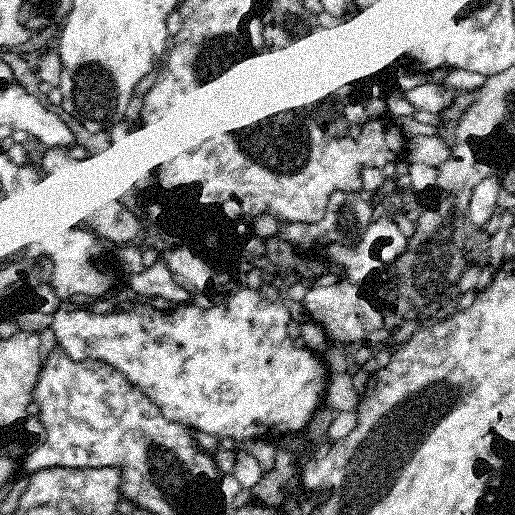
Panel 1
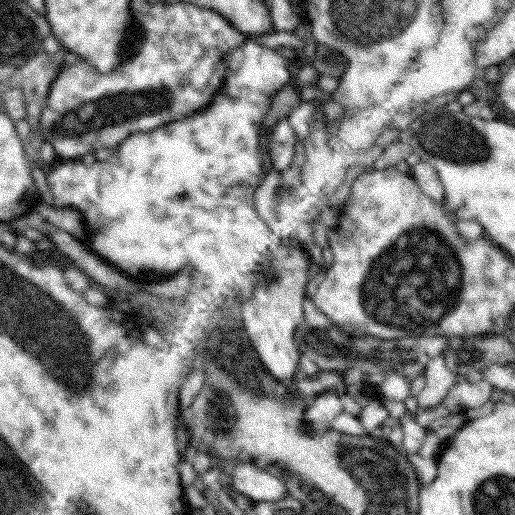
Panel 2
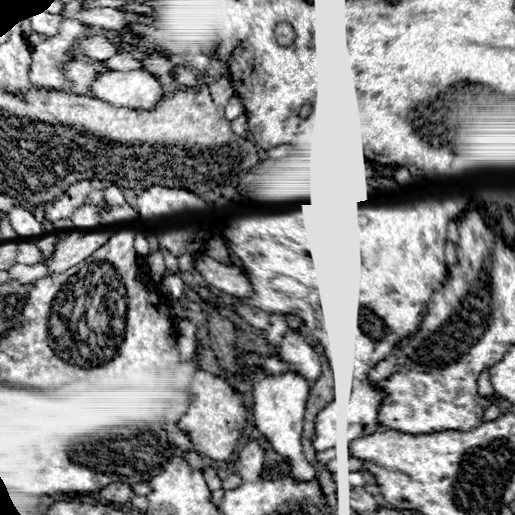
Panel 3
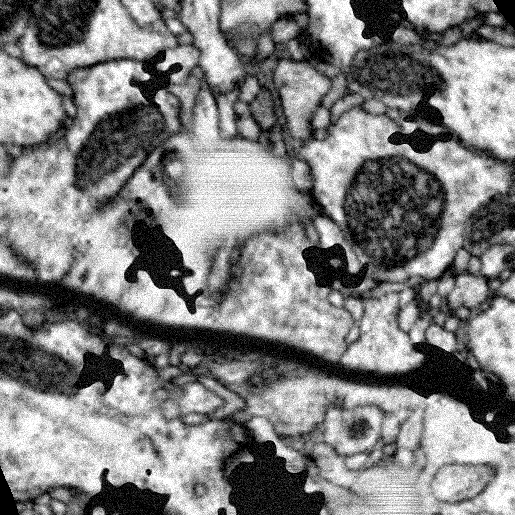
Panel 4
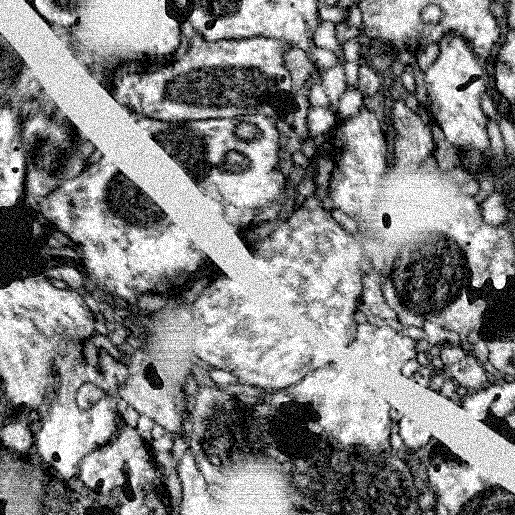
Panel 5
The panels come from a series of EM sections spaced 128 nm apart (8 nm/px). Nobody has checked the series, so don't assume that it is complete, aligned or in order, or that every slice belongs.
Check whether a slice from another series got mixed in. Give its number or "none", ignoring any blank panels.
none

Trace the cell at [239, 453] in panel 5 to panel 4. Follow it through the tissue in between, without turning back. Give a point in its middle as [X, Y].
[353, 432]

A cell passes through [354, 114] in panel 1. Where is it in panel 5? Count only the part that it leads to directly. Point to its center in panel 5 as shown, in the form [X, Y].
[354, 394]

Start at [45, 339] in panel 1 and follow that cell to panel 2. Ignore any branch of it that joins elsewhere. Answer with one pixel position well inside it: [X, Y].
[276, 39]

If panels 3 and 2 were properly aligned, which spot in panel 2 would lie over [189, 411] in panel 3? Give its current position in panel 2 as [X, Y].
[392, 140]

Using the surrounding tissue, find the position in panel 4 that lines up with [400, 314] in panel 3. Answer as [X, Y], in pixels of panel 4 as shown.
[146, 179]

